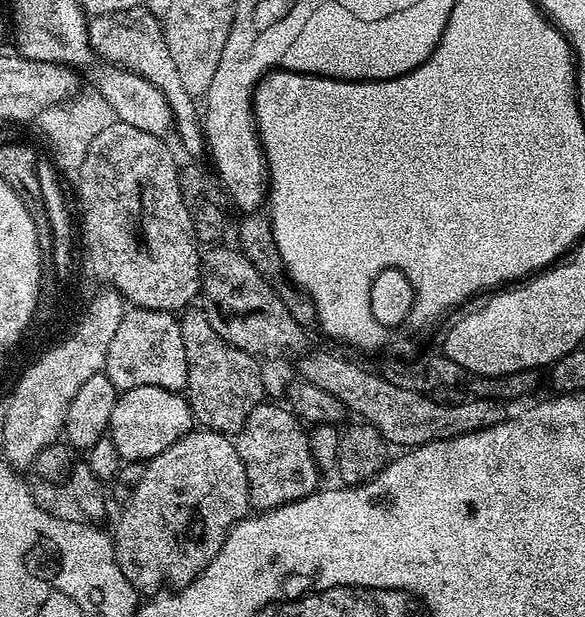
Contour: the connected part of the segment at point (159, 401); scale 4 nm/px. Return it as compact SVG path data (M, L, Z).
M154 385L129 387L117 394L114 413L110 413L107 438L114 441L121 460L138 463L158 457L158 453L170 449L170 445L187 435L193 427L192 410L181 392Z

